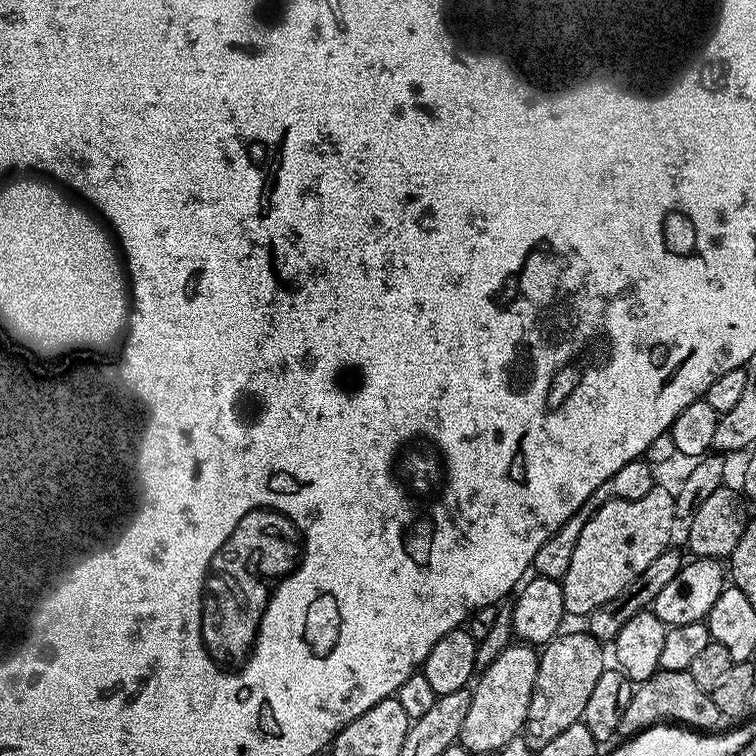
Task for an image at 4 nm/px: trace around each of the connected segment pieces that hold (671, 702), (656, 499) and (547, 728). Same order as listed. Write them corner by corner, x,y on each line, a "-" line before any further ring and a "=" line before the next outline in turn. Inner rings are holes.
688,671
657,672
649,680
641,680
632,689
630,706
626,706
626,714
622,714
619,735
624,738
635,736
645,728
653,725
687,726
693,730
712,730
715,724
721,723
722,717
718,706
714,706
712,693
702,690
698,682
=
653,486
650,494
642,494
642,498
633,500
611,500
606,502
582,526
582,534
578,534
578,546
574,546
574,558
570,558
570,570
566,570
562,587
564,589
564,610
569,617
580,616
587,617
588,613
594,611
602,602
610,602
614,594
622,594
658,554
669,551
672,540
672,527
678,523
676,515
676,498
675,495
666,490
=
584,630
566,632
553,636
539,653
537,680
533,684
533,696
524,724
529,741
537,745
558,738
562,730
583,721
586,702
606,667
601,641

